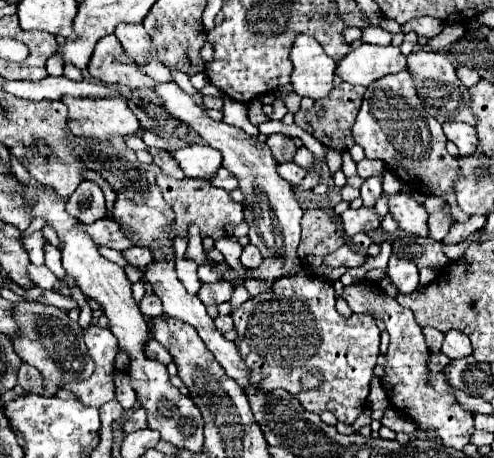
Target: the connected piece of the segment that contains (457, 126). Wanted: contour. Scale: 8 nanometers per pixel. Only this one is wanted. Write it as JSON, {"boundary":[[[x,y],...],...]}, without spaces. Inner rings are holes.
{"boundary":[[[446,120],[446,122],[442,122],[442,128],[444,128],[446,138],[458,146],[462,156],[468,156],[470,152],[474,152],[478,138],[470,124],[464,124],[458,120]]]}

